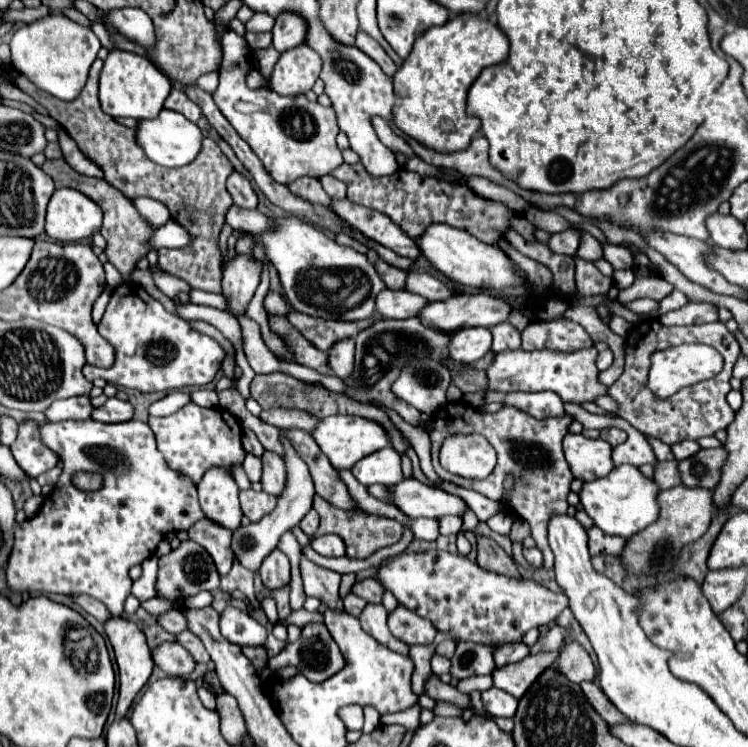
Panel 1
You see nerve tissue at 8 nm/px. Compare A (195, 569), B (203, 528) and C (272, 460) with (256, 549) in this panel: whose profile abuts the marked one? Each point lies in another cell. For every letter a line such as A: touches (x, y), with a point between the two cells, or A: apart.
A: apart
B: touches (231, 547)
C: touches (286, 478)

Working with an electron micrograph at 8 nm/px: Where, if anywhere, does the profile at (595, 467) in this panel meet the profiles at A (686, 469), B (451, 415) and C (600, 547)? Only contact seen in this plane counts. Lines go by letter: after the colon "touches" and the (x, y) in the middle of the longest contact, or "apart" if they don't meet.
A: apart
B: touches (565, 457)
C: apart

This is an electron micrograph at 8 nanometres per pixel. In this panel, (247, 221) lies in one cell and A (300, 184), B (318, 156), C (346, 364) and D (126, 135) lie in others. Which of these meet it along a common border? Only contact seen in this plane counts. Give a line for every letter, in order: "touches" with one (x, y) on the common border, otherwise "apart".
A: apart
B: apart
C: apart
D: touches (225, 212)

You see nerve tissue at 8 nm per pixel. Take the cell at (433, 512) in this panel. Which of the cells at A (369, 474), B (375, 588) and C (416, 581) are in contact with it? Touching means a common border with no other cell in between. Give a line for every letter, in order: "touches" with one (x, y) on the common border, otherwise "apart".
A: touches (396, 482)
B: apart
C: apart

